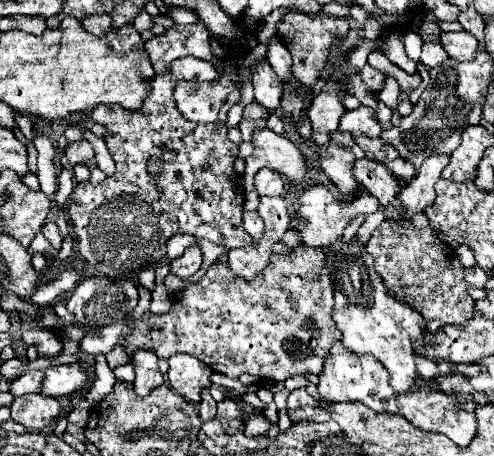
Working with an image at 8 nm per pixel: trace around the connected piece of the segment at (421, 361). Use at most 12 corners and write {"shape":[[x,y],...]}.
{"shape":[[416,354],[418,376],[433,381],[441,375],[438,365]]}

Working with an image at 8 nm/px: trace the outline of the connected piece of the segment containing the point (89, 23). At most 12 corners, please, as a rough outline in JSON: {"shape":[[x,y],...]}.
{"shape":[[91,14],[81,20],[87,32],[101,36],[111,28],[109,14]]}

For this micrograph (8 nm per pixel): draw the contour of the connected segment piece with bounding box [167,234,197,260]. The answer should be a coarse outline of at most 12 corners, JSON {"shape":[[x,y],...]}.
{"shape":[[187,234],[171,238],[167,258],[175,260],[191,244],[197,244]]}

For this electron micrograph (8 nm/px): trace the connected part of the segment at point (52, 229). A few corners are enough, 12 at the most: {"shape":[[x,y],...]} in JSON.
{"shape":[[55,222],[43,224],[43,234],[59,252],[63,236]]}

